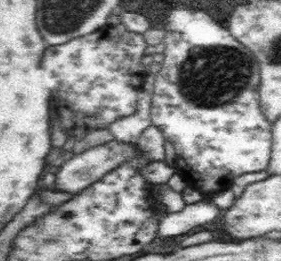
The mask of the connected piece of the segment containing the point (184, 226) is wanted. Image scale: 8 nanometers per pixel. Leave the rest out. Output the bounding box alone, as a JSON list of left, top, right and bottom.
[157,201,221,237]

